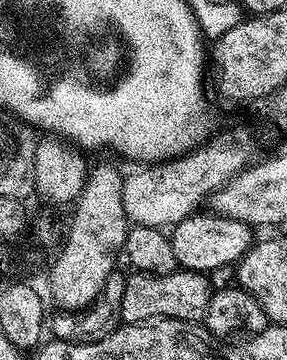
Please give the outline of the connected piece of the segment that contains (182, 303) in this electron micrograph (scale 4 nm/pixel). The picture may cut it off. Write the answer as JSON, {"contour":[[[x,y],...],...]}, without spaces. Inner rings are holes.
{"contour":[[[176,270],[164,276],[131,274],[121,298],[119,314],[123,324],[146,324],[153,320],[186,320],[199,322],[206,317],[213,291],[208,277],[201,272]]]}

